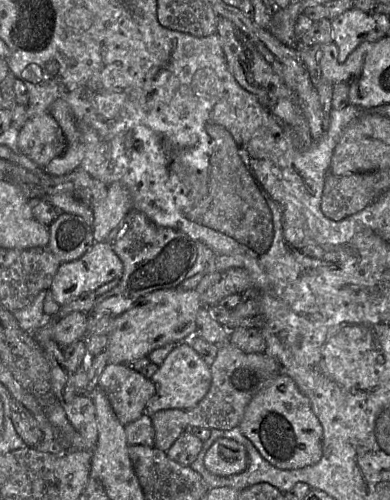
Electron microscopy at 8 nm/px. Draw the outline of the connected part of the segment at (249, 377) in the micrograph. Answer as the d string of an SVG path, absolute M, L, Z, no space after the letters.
M229 342L218 346L216 358L210 365L212 375L210 389L196 407L186 411L189 428L229 431L239 427L253 396L281 374L279 362L265 353L247 354Z

